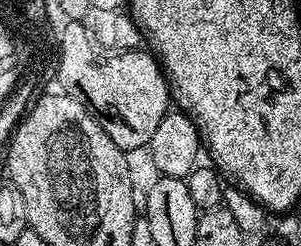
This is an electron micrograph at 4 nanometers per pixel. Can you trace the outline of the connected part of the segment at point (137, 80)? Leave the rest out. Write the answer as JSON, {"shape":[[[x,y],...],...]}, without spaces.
{"shape":[[[68,21],[65,29],[60,33],[58,40],[58,84],[63,92],[67,93],[78,103],[82,103],[92,113],[93,119],[114,139],[114,143],[125,151],[132,148],[151,146],[154,131],[158,131],[158,123],[170,111],[170,94],[168,80],[164,77],[164,70],[160,62],[152,56],[151,52],[143,48],[130,49],[127,53],[108,55],[105,61],[95,61],[92,58],[94,46],[79,21]]]}

